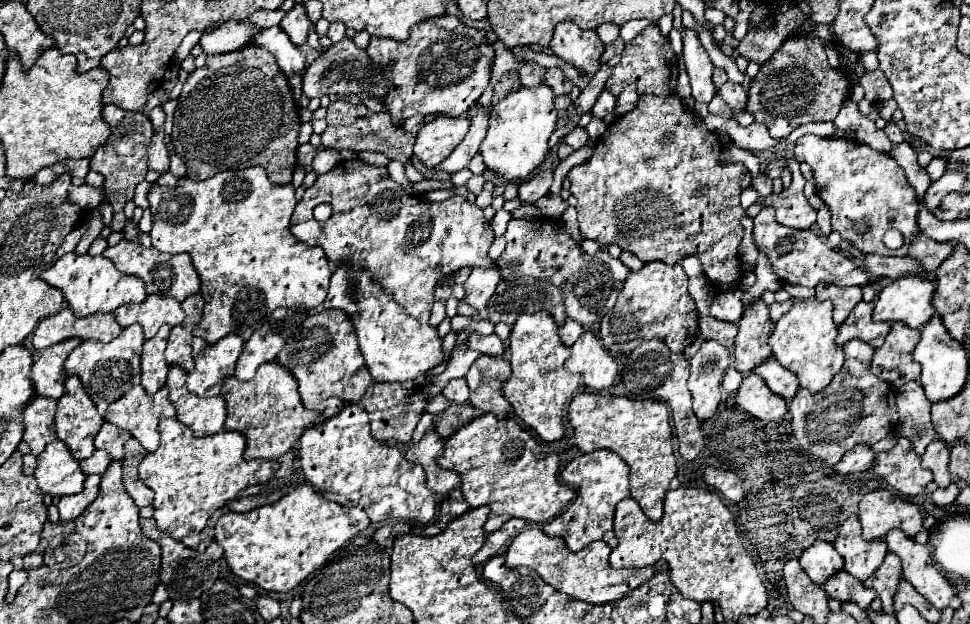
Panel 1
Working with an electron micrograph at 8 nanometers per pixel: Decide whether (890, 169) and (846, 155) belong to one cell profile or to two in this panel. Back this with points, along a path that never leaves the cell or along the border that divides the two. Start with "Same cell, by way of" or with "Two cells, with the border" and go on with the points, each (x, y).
Same cell, by way of (876, 158)

